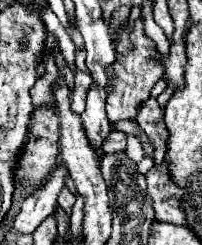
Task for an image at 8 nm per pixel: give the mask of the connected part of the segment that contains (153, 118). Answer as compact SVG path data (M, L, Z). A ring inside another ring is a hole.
M156 100L144 102L144 106L140 106L138 124L148 134L150 142L154 144L154 150L156 150L154 162L160 164L164 160L166 144L168 144L168 130L166 130L166 124L164 124L164 108Z

